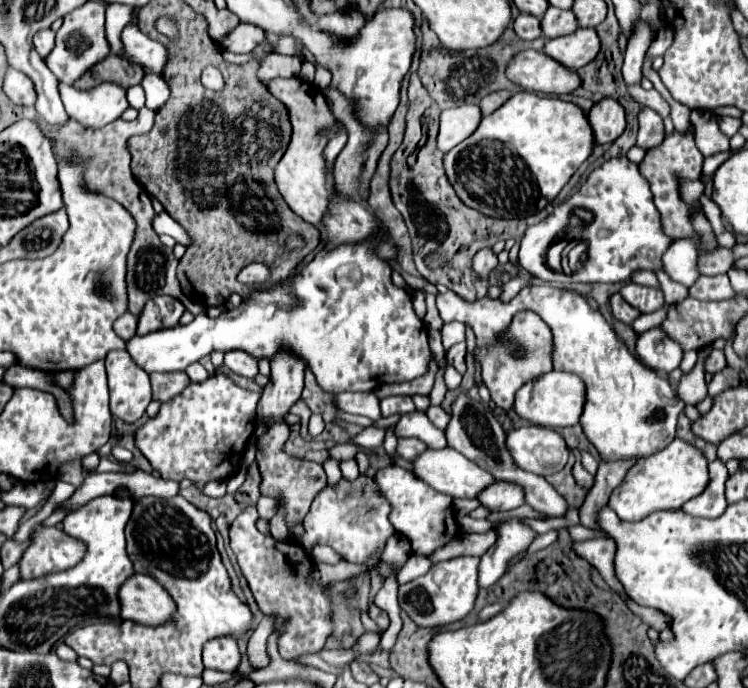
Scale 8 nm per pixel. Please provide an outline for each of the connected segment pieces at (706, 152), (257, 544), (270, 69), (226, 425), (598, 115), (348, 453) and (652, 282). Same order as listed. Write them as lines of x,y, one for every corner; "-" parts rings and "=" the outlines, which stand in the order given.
694,111
690,121
692,121
692,129
694,129
696,147
704,157
730,149
728,137
724,133
720,133
720,129
718,129
716,115
706,113
706,111
=
248,507
244,513
236,517
230,525
230,547
238,557
238,565
264,613
278,613
280,619
290,617
280,641
278,649
284,659
298,659
302,655
316,653
324,647
326,637
332,631
330,623
330,605
320,587
310,587
306,577
312,569
312,559
306,551
288,541
276,541
274,537
264,537
256,529
256,507
=
266,55
261,61
257,72
260,81
268,81
274,77
298,77
302,63
296,57
284,57
284,55
=
224,375
208,377
204,383
190,383
180,395
162,403
158,415
136,431
136,447
162,479
176,483
192,479
202,491
208,481
228,479
240,465
246,443
254,435
258,401
260,393
234,387
234,381
=
602,99
590,109
588,121
596,143
612,143
626,127
624,107
616,99
=
334,445
328,449
328,455
336,461
344,461
344,459
350,459
354,457
358,451
364,451
364,447
358,447
358,445
=
650,271
634,273
632,281
634,281
634,283
642,283
642,285
646,285
646,287
656,287
656,289
660,289
660,281
658,281
658,277
656,277
654,273
650,273

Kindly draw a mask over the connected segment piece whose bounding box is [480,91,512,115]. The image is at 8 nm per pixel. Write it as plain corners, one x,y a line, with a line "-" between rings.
494,91
494,93
488,93
486,97
482,97
480,101
480,109
482,109
482,115
490,115
494,109
498,109
512,93
510,91

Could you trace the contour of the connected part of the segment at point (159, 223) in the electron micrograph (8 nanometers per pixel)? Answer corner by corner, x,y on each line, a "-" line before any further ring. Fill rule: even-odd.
168,213
156,215
154,221
152,221
152,225
154,225
154,231
156,231
156,233
166,233
166,235
174,237
174,239
176,239
178,243
182,243
182,245
188,245
188,243
190,243
190,241
188,241
188,235
184,233
184,229
182,229

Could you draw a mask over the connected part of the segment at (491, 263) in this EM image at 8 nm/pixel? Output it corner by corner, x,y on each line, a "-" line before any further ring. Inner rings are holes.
486,247
486,249
480,249
476,255
474,255
474,261
472,261
472,269
480,275
480,277
488,277
492,271
496,271
498,267
498,259
496,259
496,253

